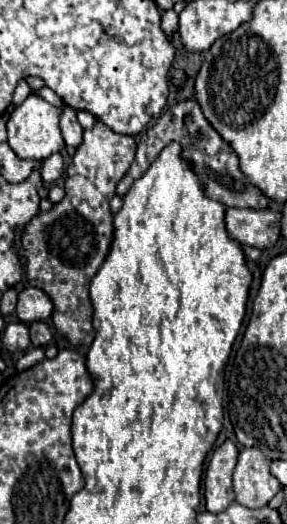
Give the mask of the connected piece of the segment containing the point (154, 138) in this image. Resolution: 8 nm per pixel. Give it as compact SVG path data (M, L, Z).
M184 100L178 102L174 106L170 106L160 118L158 122L148 128L138 144L136 150L136 158L130 166L130 170L126 172L126 176L122 178L122 182L116 188L116 194L126 194L130 190L130 186L134 184L136 178L140 178L148 166L158 158L158 154L172 142L178 142L182 146L180 156L192 166L192 172L200 178L200 184L204 186L204 194L208 194L208 198L222 202L224 206L236 206L236 208L266 208L270 204L270 200L256 188L252 186L244 174L238 168L238 156L236 152L218 136L218 132L208 124L208 120L202 116L200 106L196 100Z

